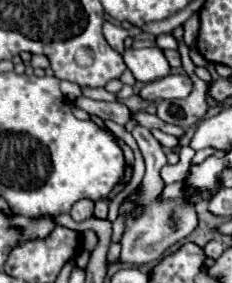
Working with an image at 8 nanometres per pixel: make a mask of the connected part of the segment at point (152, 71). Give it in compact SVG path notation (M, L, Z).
M158 46L138 48L138 50L128 48L124 52L124 62L130 68L130 72L134 74L134 78L144 84L170 74L170 64Z

